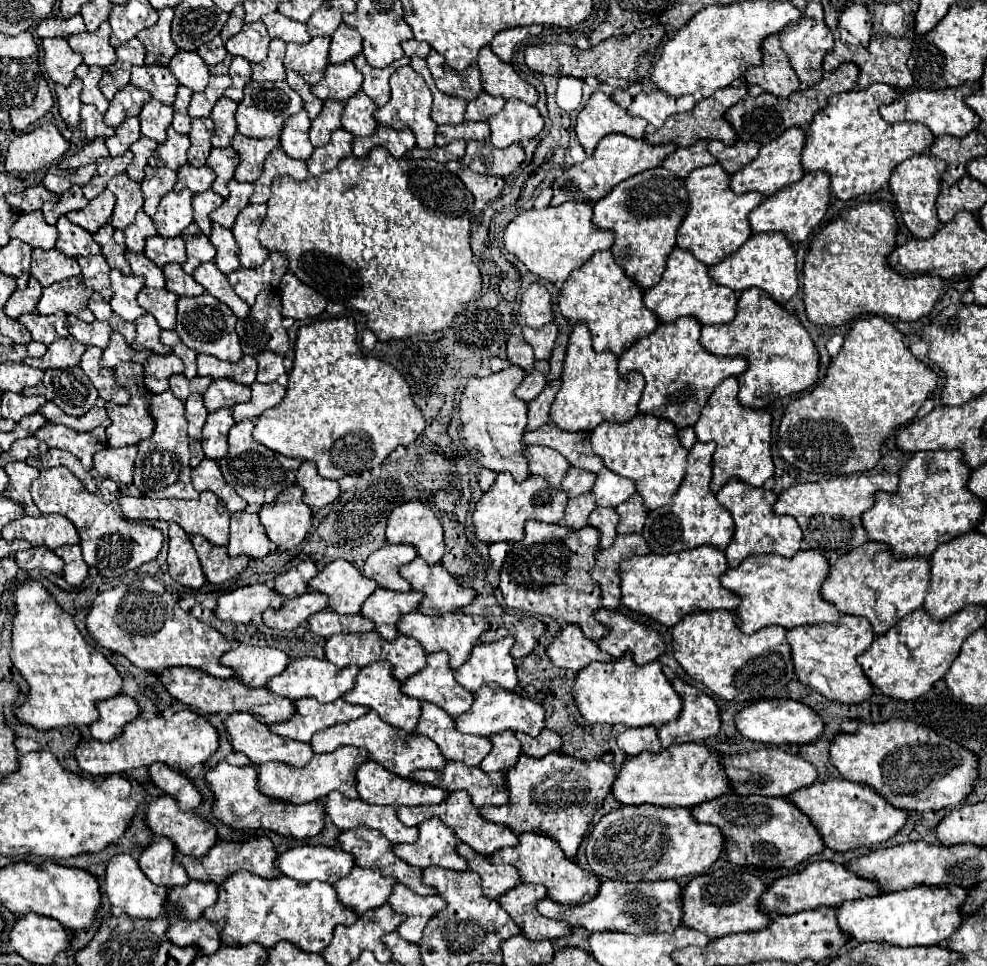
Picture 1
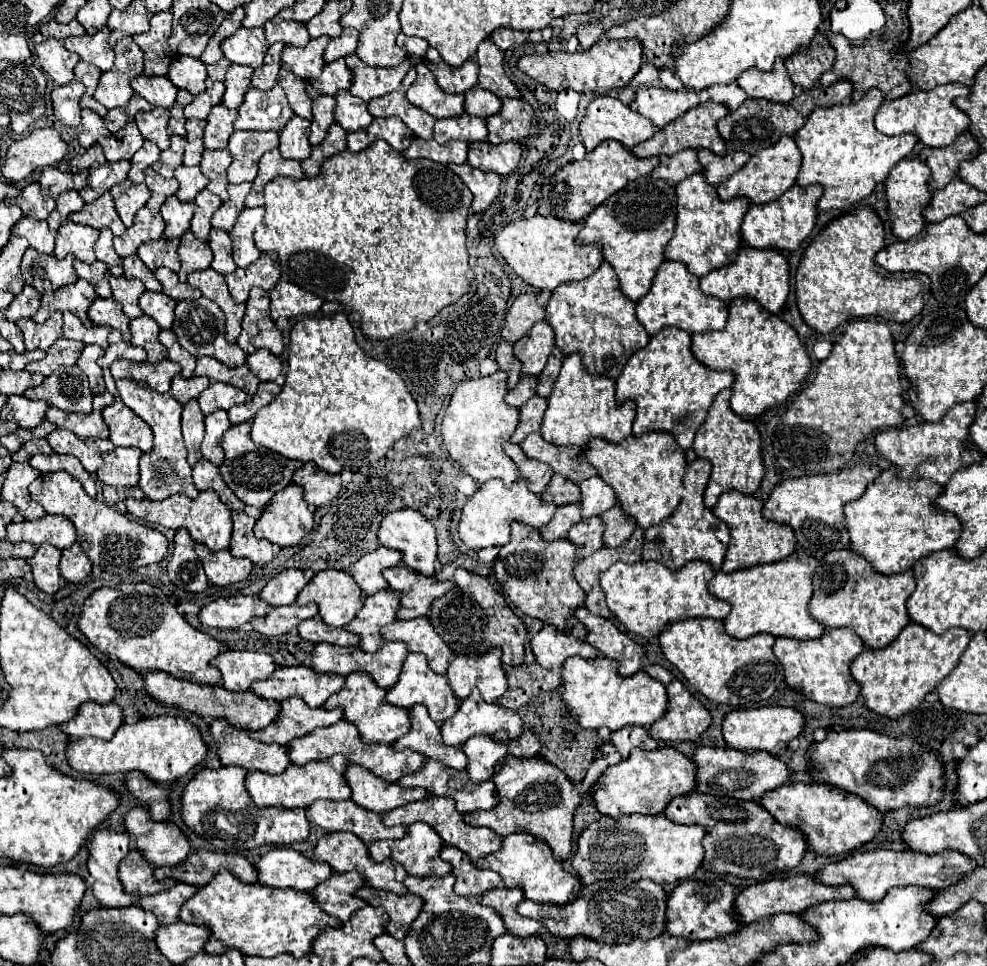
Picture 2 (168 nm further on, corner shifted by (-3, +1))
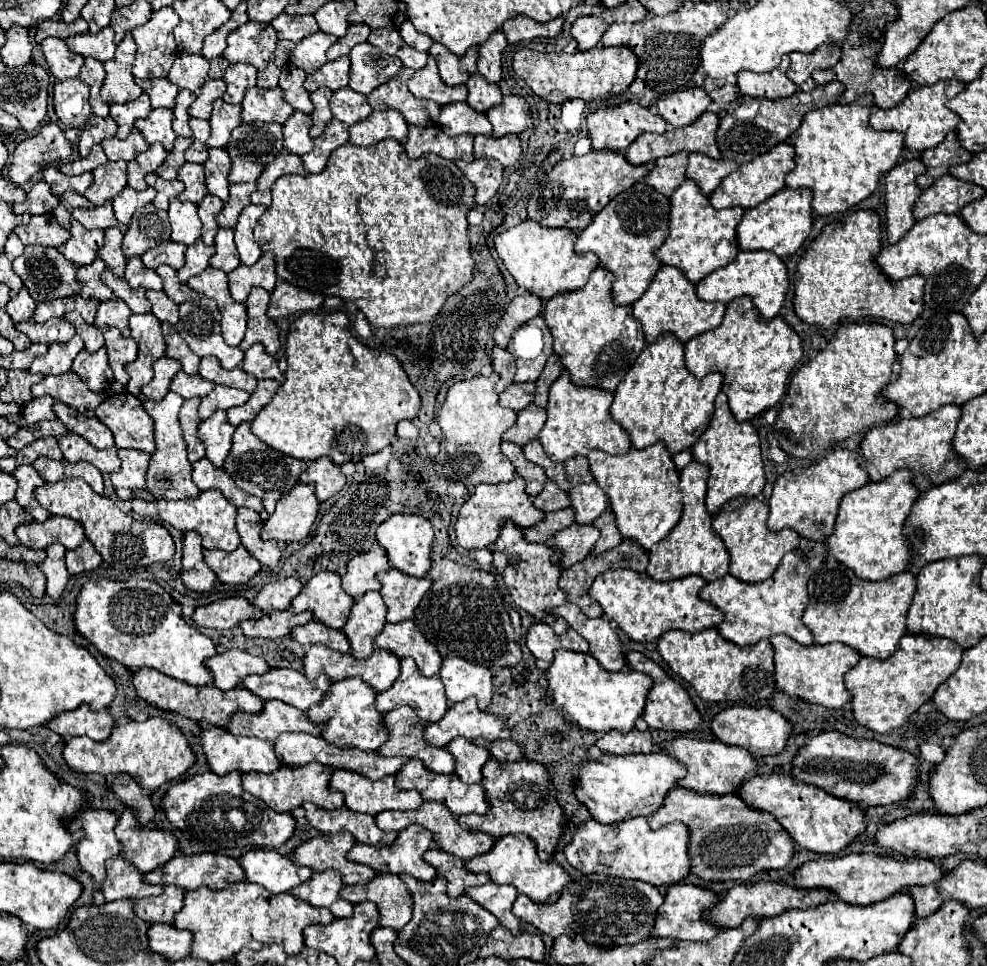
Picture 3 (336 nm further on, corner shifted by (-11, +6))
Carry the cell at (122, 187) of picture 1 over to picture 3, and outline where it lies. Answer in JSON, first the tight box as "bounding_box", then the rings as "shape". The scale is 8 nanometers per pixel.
{"bounding_box":[112,186,156,224],"shape":[[[126,186],[126,188],[124,188],[118,196],[114,196],[114,200],[112,200],[116,218],[118,218],[122,224],[128,224],[130,218],[132,218],[132,212],[134,212],[136,208],[152,202],[154,196],[156,196],[154,188],[146,188],[146,190],[138,192],[138,190]]]}

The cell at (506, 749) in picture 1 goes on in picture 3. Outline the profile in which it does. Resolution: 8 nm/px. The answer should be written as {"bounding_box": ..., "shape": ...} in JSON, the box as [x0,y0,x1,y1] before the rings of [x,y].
{"bounding_box":[446,738,490,784],"shape":[[[456,738],[446,748],[456,758],[454,772],[460,776],[460,780],[468,784],[482,780],[482,766],[490,760],[490,752],[486,752],[486,748],[476,746],[472,740],[466,738]]]}

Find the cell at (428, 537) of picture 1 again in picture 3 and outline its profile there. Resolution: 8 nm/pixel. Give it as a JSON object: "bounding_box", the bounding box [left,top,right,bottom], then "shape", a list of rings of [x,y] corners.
{"bounding_box":[376,514,434,576],"shape":[[[394,514],[376,530],[376,540],[384,550],[388,552],[390,566],[410,574],[410,576],[426,576],[430,570],[430,556],[432,556],[432,542],[434,542],[434,530],[428,518],[420,514]]]}

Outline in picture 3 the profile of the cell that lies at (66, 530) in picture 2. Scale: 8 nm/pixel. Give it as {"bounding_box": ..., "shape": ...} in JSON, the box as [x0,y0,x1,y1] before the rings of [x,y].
{"bounding_box":[16,516,86,550],"shape":[[[52,516],[46,522],[26,522],[26,524],[18,524],[16,528],[16,536],[20,540],[20,544],[28,546],[28,548],[46,548],[48,544],[60,542],[64,544],[68,550],[76,548],[78,544],[82,544],[82,540],[86,538],[82,532],[82,524],[78,524],[78,520],[70,520],[68,516]]]}

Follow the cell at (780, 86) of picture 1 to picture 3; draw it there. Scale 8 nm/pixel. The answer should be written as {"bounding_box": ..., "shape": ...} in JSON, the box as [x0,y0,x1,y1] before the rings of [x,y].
{"bounding_box":[738,56,796,100],"shape":[[[782,56],[780,66],[776,66],[772,72],[764,74],[754,74],[742,70],[738,74],[738,88],[754,98],[768,98],[768,100],[778,100],[778,98],[788,98],[796,94],[796,84],[786,76],[790,58]]]}

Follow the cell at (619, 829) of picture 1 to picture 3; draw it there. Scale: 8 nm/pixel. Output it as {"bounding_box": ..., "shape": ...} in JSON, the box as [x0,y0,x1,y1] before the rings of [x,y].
{"bounding_box":[564,816,690,886],"shape":[[[636,816],[624,820],[622,824],[598,824],[588,820],[578,826],[572,842],[564,848],[564,854],[576,870],[584,874],[608,874],[636,878],[654,886],[672,886],[682,882],[690,874],[690,856],[688,856],[688,828],[682,822],[666,824],[658,830],[652,830],[648,818]]]}

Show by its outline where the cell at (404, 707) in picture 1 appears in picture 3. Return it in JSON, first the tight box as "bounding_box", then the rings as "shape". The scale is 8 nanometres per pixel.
{"bounding_box":[308,678,386,750],"shape":[[[350,678],[350,680],[334,682],[326,692],[326,696],[308,710],[308,716],[314,722],[326,722],[326,730],[322,738],[326,738],[336,746],[356,746],[362,750],[378,750],[386,742],[386,728],[378,724],[378,720],[382,720],[382,714],[374,708],[374,700],[376,700],[374,688],[370,688],[368,684],[362,684],[362,680],[358,678]]]}

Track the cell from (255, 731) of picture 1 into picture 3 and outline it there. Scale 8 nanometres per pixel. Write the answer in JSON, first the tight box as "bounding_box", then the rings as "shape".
{"bounding_box":[202,726,282,774],"shape":[[[210,726],[202,732],[202,748],[204,754],[208,758],[210,770],[216,774],[228,774],[234,770],[240,772],[276,772],[282,764],[278,764],[278,756],[274,756],[274,744],[266,742],[266,740],[258,740],[258,738],[250,738],[250,736],[234,736],[230,732],[226,732],[220,726]]]}

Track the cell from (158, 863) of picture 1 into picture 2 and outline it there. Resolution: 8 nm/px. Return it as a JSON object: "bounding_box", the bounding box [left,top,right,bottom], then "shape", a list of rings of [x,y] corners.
{"bounding_box":[118,849,174,897],"shape":[[[134,849],[120,861],[118,879],[128,895],[138,895],[138,897],[154,895],[154,893],[174,885],[172,879],[156,881],[154,867],[146,859],[142,859],[142,855]]]}

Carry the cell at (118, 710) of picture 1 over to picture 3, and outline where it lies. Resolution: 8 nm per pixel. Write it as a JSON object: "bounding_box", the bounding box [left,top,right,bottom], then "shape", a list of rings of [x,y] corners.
{"bounding_box":[46,704,114,742],"shape":[[[84,704],[72,712],[54,716],[46,726],[56,734],[60,734],[64,740],[74,736],[88,736],[96,742],[102,742],[110,736],[114,728],[114,716],[108,710],[94,712]]]}

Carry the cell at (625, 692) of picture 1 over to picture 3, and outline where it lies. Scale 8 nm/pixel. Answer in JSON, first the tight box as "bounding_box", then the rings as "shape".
{"bounding_box":[548,650,654,732],"shape":[[[558,650],[556,660],[548,668],[548,692],[552,694],[558,708],[566,710],[580,728],[584,730],[596,730],[596,732],[630,732],[636,726],[636,720],[644,712],[646,696],[650,688],[654,686],[654,680],[646,676],[644,672],[634,670],[622,670],[622,672],[606,672],[594,660],[594,656],[588,656],[584,652],[566,652]]]}

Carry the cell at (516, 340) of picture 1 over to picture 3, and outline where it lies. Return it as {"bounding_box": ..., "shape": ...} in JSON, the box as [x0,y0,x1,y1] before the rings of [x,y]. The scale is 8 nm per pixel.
{"bounding_box":[492,346,516,394],"shape":[[[494,346],[494,350],[492,350],[492,366],[494,366],[494,372],[500,374],[500,382],[494,388],[500,394],[514,382],[514,372],[516,372],[514,356],[510,356],[508,350],[502,350],[502,348]]]}

